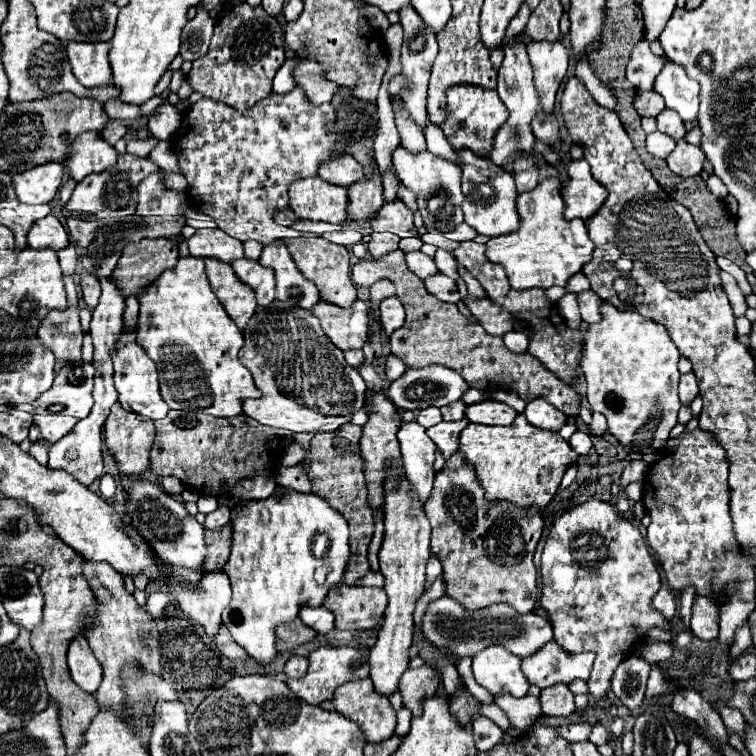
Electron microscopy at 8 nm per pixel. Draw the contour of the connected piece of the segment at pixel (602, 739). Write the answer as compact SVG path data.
M593 724L591 728L591 734L589 734L589 740L599 746L599 744L607 744L609 742L609 732L601 726L601 724Z

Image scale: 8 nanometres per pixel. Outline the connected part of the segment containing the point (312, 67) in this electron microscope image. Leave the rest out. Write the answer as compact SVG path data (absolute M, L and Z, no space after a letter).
M303 60L301 64L297 64L293 70L293 78L295 78L295 84L303 88L305 98L309 98L309 102L313 102L313 106L331 102L333 94L337 92L337 86L333 82L325 80L321 66L313 60Z

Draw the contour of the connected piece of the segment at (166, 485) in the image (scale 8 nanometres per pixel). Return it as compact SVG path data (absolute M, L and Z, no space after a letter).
M163 478L161 486L163 486L163 490L165 490L167 494L171 494L171 496L181 496L181 492L183 492L183 484L181 484L177 478Z

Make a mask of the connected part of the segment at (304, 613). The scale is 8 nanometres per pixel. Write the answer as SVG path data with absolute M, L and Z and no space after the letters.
M303 606L299 612L299 618L303 620L305 626L313 628L319 634L327 634L333 630L333 614L323 606L319 606L319 608Z

